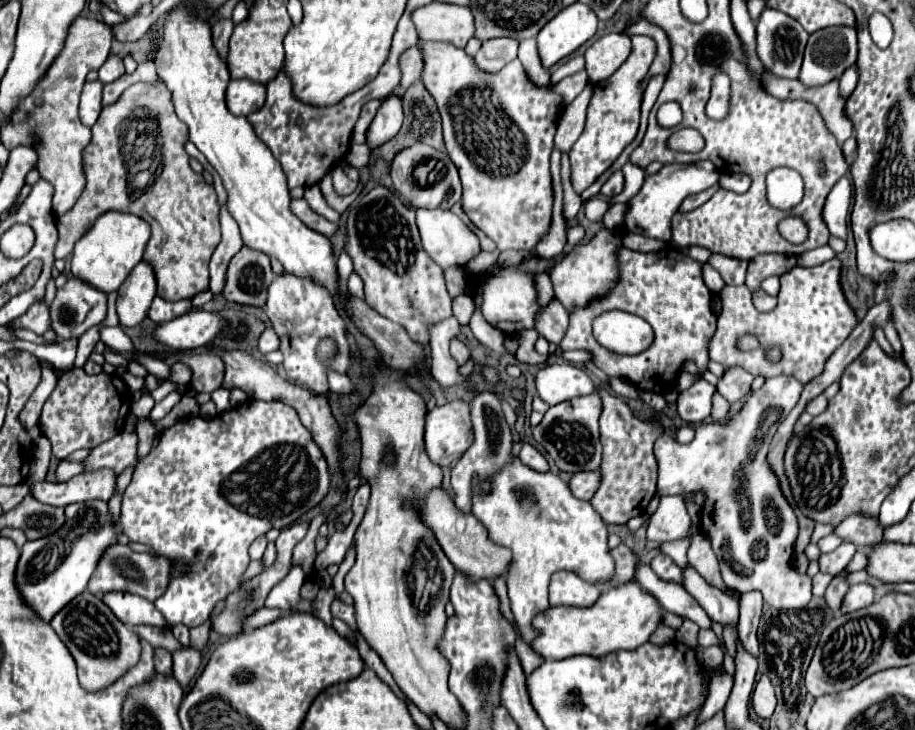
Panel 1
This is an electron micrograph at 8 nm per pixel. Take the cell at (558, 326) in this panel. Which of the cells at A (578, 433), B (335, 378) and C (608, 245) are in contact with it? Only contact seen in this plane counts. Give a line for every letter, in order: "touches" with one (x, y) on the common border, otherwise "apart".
A: apart
B: apart
C: touches (562, 305)

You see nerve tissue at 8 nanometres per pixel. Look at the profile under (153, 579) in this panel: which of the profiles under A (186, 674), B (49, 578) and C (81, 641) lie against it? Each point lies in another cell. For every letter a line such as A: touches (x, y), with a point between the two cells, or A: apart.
A: apart
B: touches (96, 563)
C: touches (93, 593)

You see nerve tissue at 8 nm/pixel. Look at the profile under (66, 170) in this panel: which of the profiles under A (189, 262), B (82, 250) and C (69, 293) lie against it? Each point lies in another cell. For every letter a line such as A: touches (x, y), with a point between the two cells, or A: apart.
A: touches (82, 173)
B: apart
C: apart

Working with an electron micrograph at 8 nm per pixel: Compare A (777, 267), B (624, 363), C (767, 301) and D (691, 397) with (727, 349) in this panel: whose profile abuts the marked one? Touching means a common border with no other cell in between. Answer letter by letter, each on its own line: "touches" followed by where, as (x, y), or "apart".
A: touches (787, 271)
B: touches (712, 338)
C: touches (758, 308)
D: apart

